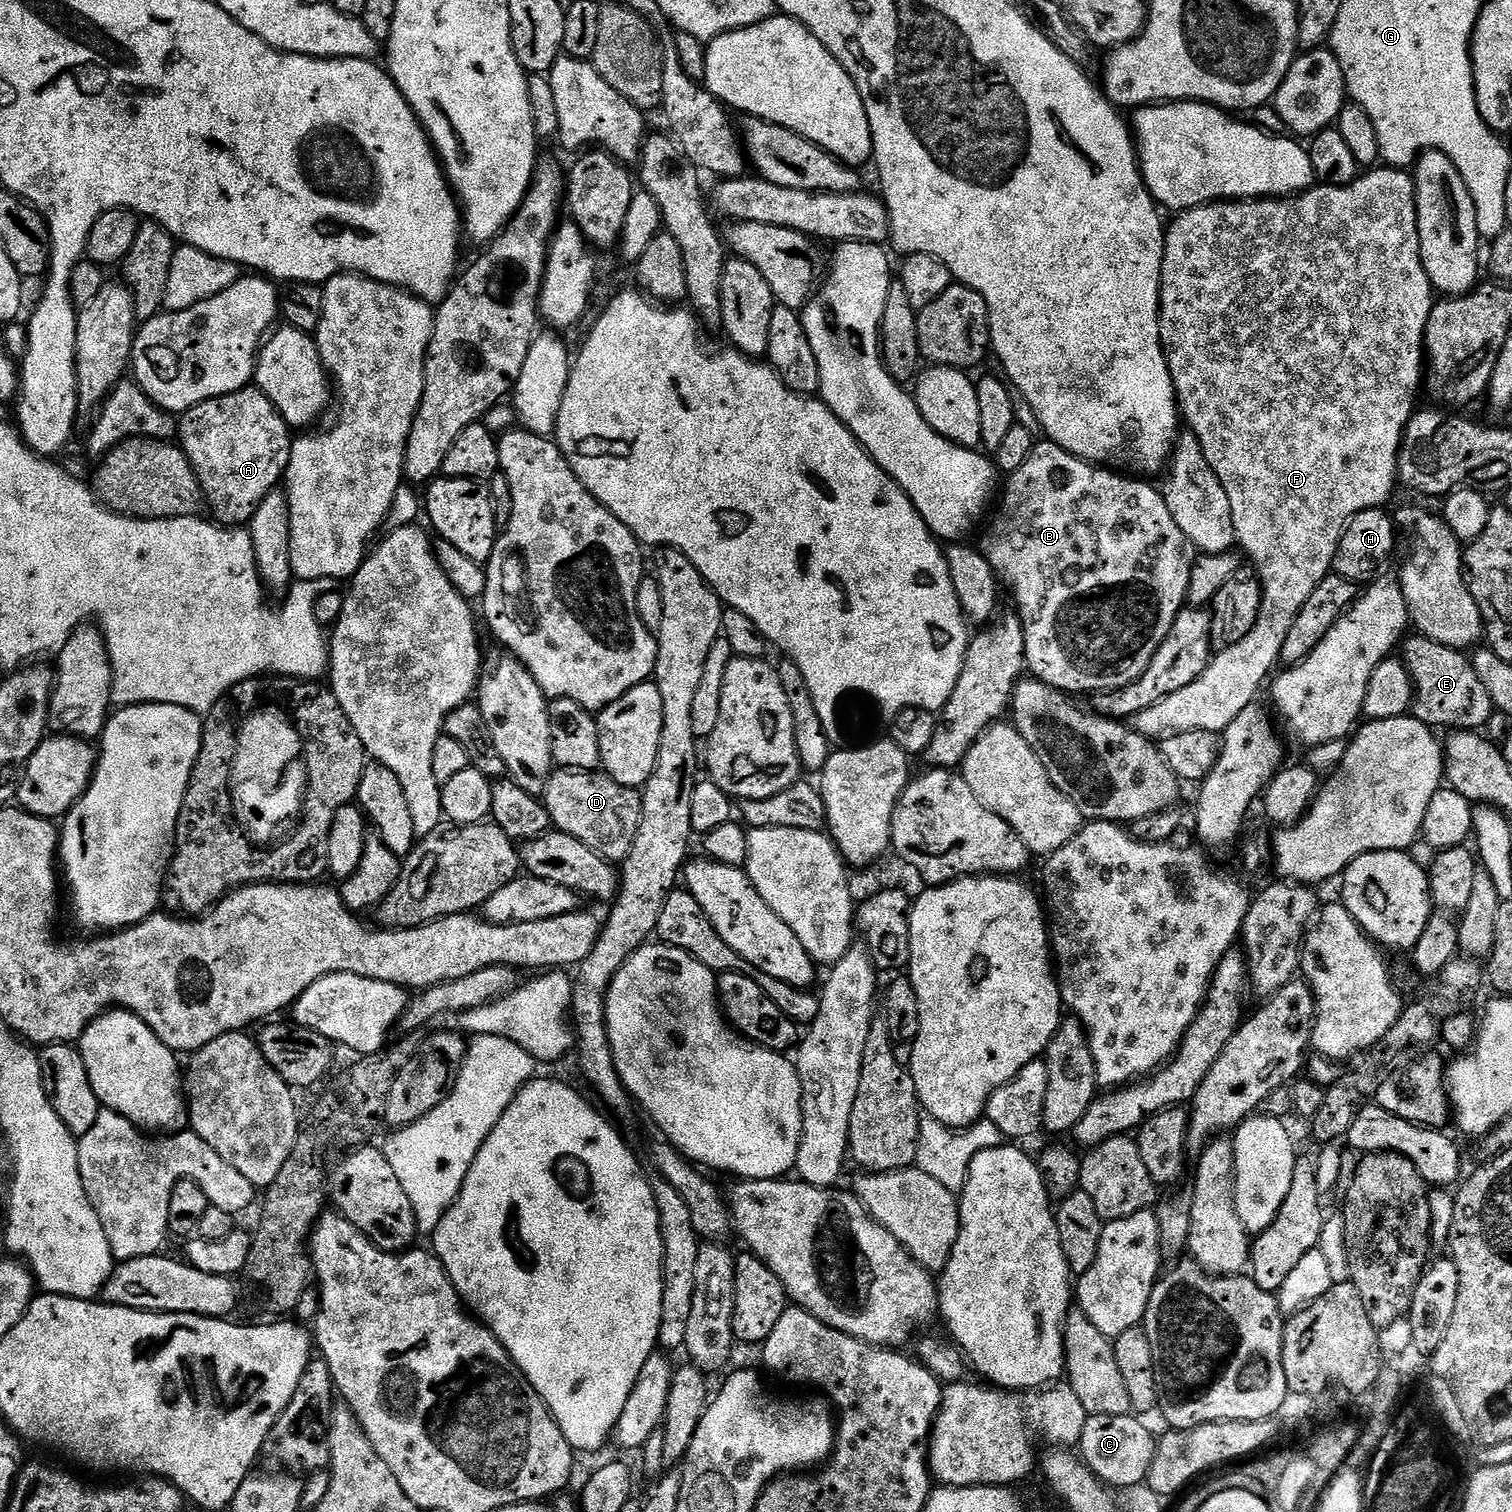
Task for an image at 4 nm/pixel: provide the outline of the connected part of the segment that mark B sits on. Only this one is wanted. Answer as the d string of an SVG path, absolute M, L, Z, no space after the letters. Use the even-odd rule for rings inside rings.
M1037 443L1030 458L1026 458L1025 464L1007 477L1008 485L1005 488L1003 485L1002 495L999 497L1000 509L997 510L996 517L993 518L992 525L984 536L984 541L979 541L978 544L986 562L990 562L1003 587L1007 591L1008 588L1012 591L1012 596L1020 607L1018 615L1024 627L1024 659L1027 671L1043 684L1049 684L1051 688L1058 688L1061 692L1069 694L1114 692L1117 688L1133 684L1144 673L1146 666L1150 666L1154 654L1162 646L1166 634L1170 634L1188 598L1190 570L1194 556L1190 551L1186 534L1178 530L1178 522L1174 522L1174 514L1170 514L1170 506L1166 506L1163 491L1159 487L1151 488L1148 485L1151 483L1147 479L1137 478L1132 474L1119 476L1116 472L1119 471L1082 460L1054 443Z

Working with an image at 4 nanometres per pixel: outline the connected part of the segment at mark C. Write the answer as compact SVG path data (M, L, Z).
M1135 1415L1089 1416L1078 1445L1079 1455L1089 1470L1109 1489L1123 1490L1145 1483L1158 1447L1157 1437Z

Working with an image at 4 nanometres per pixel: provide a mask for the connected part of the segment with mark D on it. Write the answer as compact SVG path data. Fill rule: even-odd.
M571 768L553 771L546 786L542 803L547 808L555 831L565 832L585 843L609 862L622 862L638 838L638 828L642 822L641 793L627 788L603 770L595 772L574 772Z

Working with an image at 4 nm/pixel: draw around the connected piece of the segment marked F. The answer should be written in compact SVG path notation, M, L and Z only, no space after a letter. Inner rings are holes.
M1376 166L1349 184L1334 186L1317 183L1295 196L1221 200L1203 204L1197 208L1187 208L1175 219L1173 224L1167 225L1164 233L1160 275L1160 344L1172 375L1179 415L1198 438L1202 454L1206 454L1206 462L1210 462L1210 470L1218 474L1222 490L1226 490L1226 498L1230 498L1236 542L1243 555L1252 559L1249 560L1251 567L1259 574L1260 584L1264 588L1264 601L1258 622L1254 622L1254 630L1250 630L1242 642L1234 642L1234 646L1216 652L1208 661L1204 673L1190 682L1190 686L1174 690L1174 694L1162 698L1135 716L1135 731L1149 738L1163 738L1186 730L1210 730L1220 734L1238 718L1238 714L1242 714L1242 710L1246 710L1246 706L1254 703L1264 679L1266 684L1273 675L1272 667L1280 660L1282 642L1286 642L1286 634L1290 634L1290 626L1294 626L1298 610L1302 610L1306 598L1318 590L1318 582L1325 580L1332 572L1334 554L1344 527L1362 510L1387 505L1392 491L1398 488L1396 471L1400 444L1404 441L1408 419L1417 407L1416 391L1422 388L1422 369L1426 364L1424 331L1426 322L1430 322L1430 310L1434 303L1434 289L1420 253L1416 182L1403 168Z

